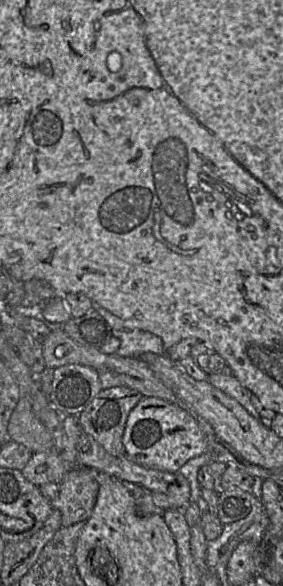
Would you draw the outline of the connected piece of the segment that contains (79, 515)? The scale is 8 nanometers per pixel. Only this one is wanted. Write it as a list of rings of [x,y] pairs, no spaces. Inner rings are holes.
[[[77,467],[64,476],[57,498],[49,501],[61,514],[61,528],[84,523],[91,517],[103,482],[99,472],[102,471]]]

